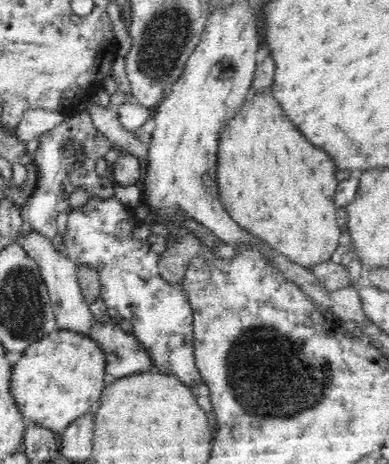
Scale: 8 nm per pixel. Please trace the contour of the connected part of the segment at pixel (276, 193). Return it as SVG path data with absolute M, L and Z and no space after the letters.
M269 89L261 92L250 94L242 102L241 108L220 128L218 136L218 154L217 154L217 176L218 176L218 197L224 204L225 210L229 213L229 216L239 224L239 226L247 231L251 236L257 234L261 240L275 250L289 257L290 261L293 261L304 267L312 267L320 262L329 260L331 255L337 246L339 246L339 236L341 236L341 230L335 221L335 212L337 207L333 204L333 194L335 194L335 188L337 188L337 166L335 166L335 160L329 156L329 152L325 152L323 148L317 148L313 146L301 132L299 128L293 124L293 120L287 116L287 112L283 110L283 106L279 104L277 97L273 96L273 93L269 92Z

